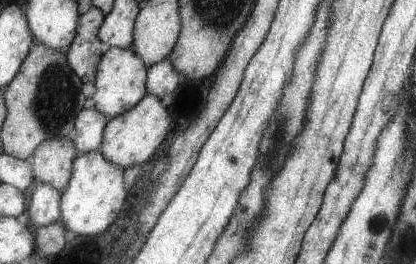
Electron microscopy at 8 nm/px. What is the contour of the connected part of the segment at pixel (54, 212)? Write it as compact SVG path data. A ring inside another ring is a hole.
M34 184L27 193L27 209L34 228L43 227L60 220L61 196L51 184Z

